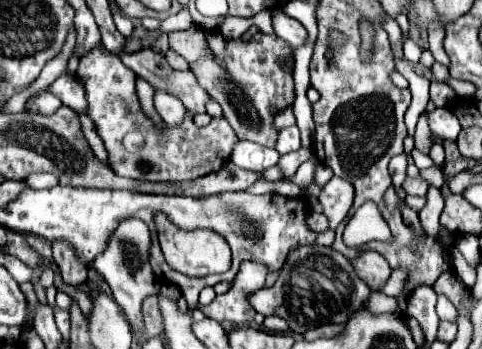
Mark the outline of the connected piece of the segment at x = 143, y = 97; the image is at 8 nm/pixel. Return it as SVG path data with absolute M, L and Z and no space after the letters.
M137 77L137 95L139 95L139 101L141 101L141 105L143 105L143 111L145 111L155 123L161 123L161 119L159 119L155 107L153 107L153 91L155 91L155 89L153 89L147 81L143 81L141 77Z

